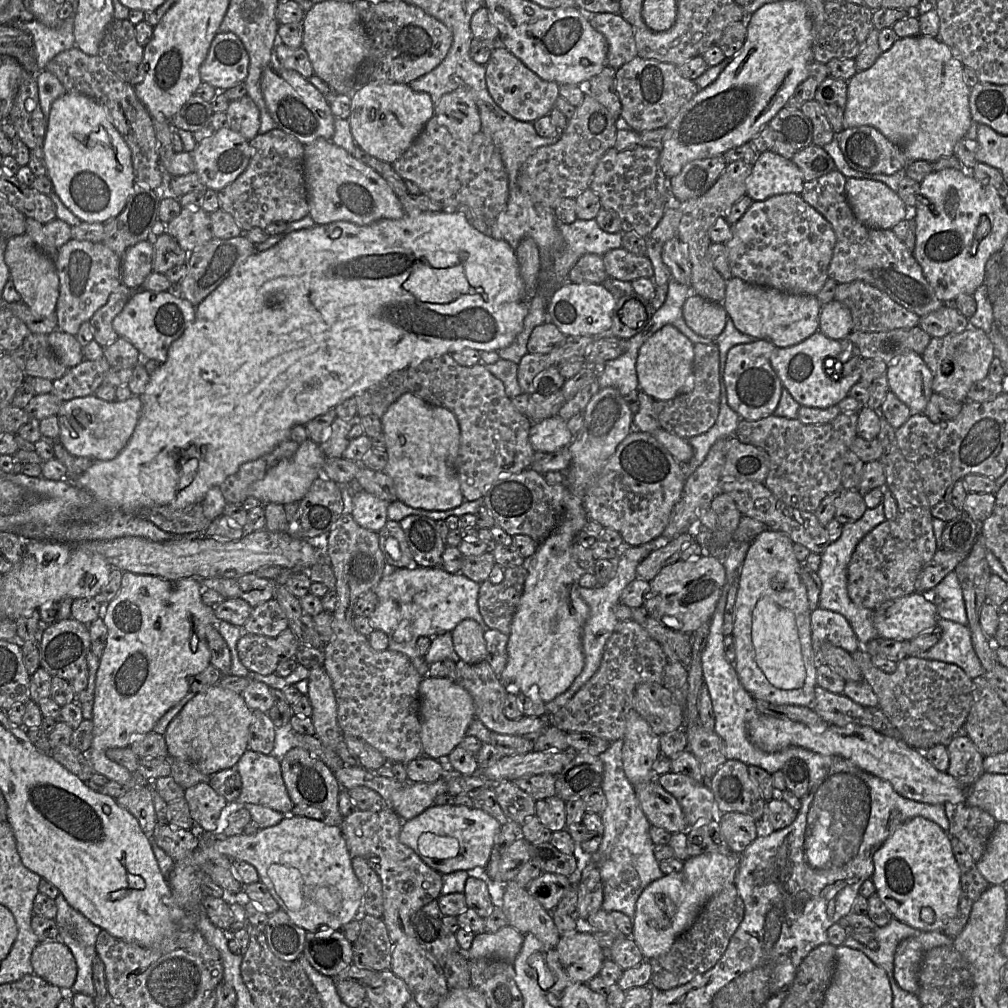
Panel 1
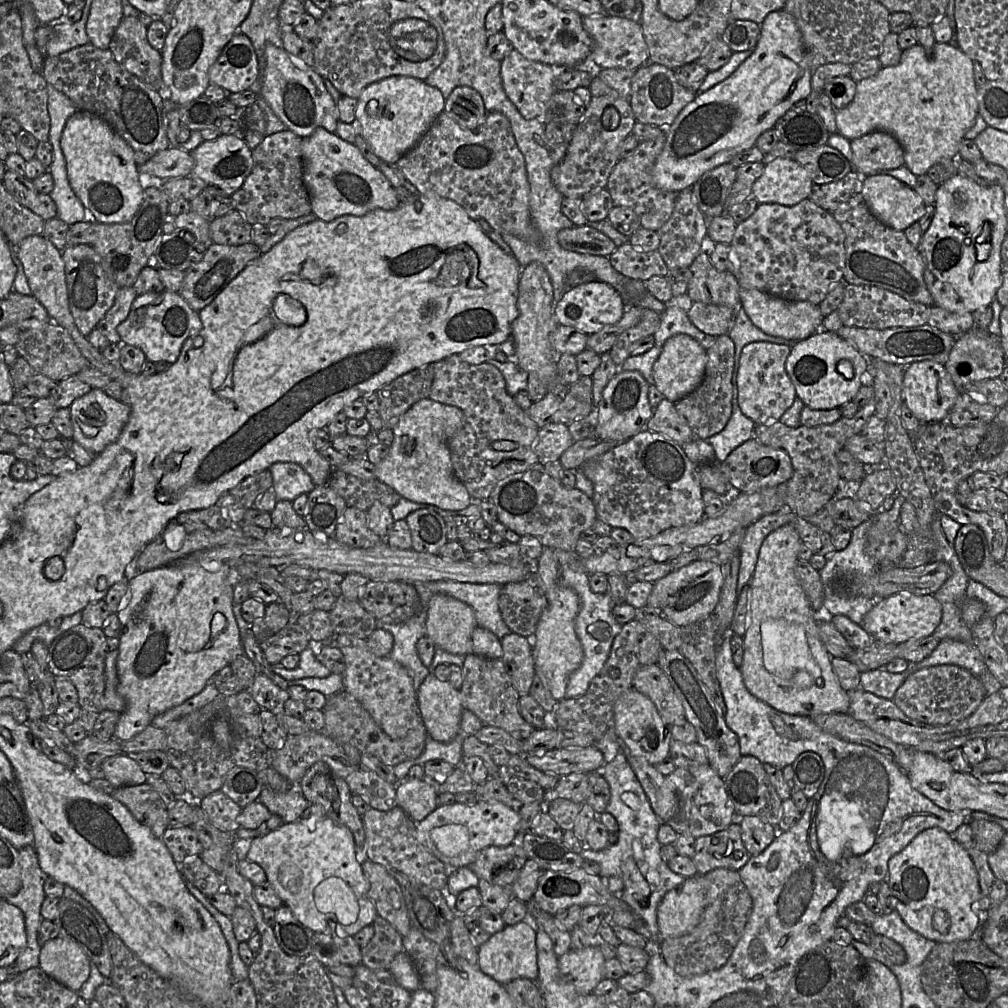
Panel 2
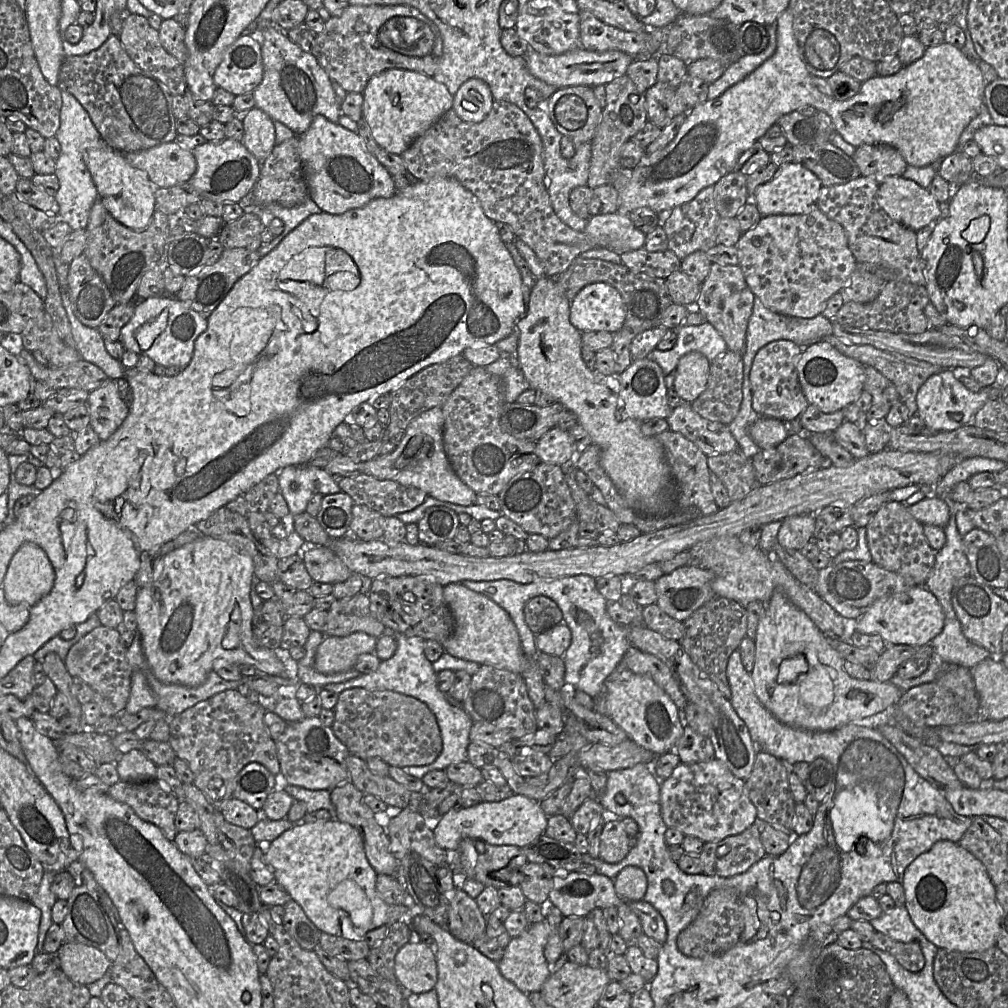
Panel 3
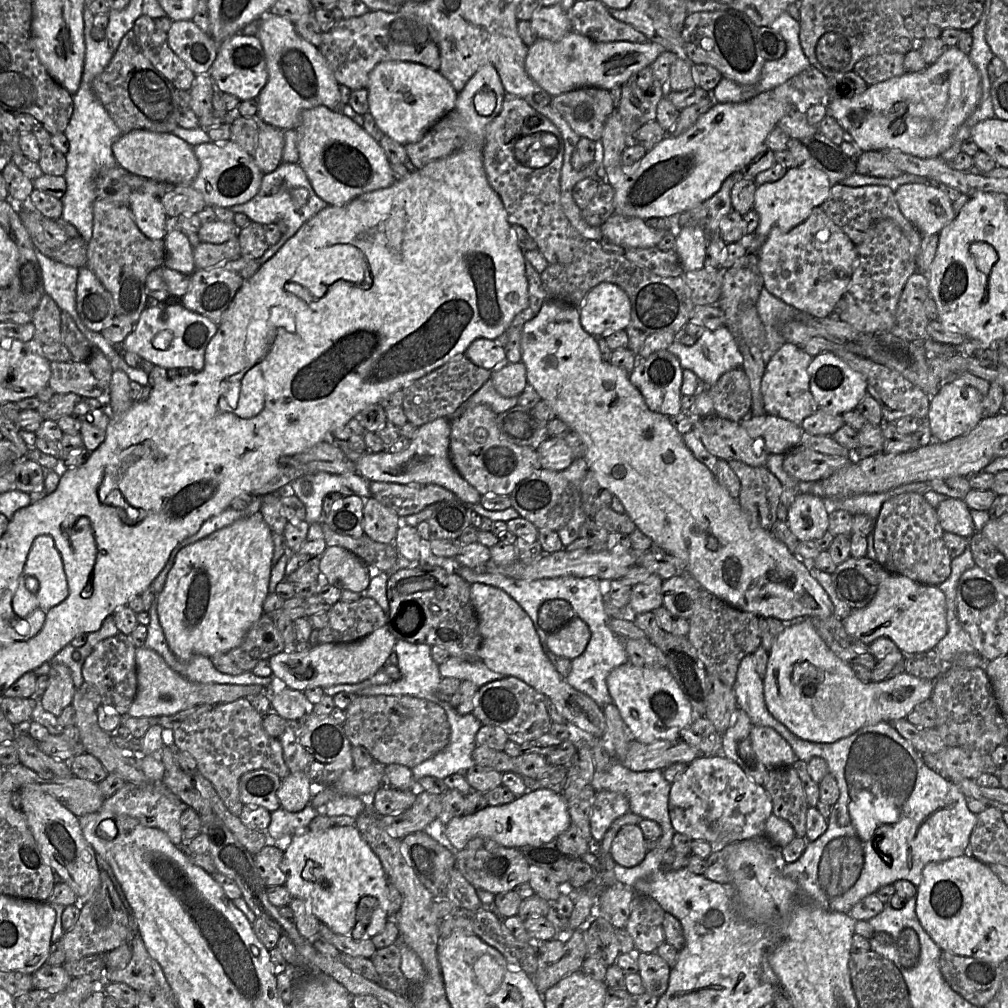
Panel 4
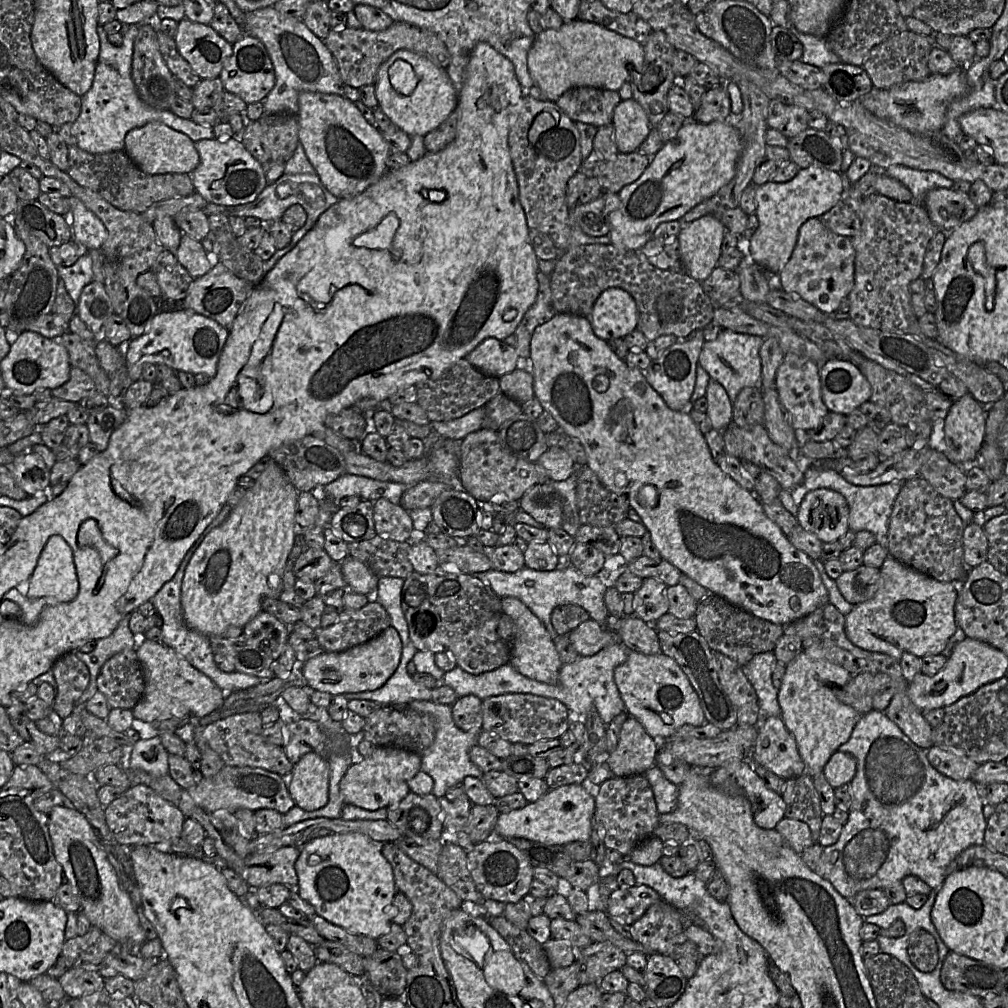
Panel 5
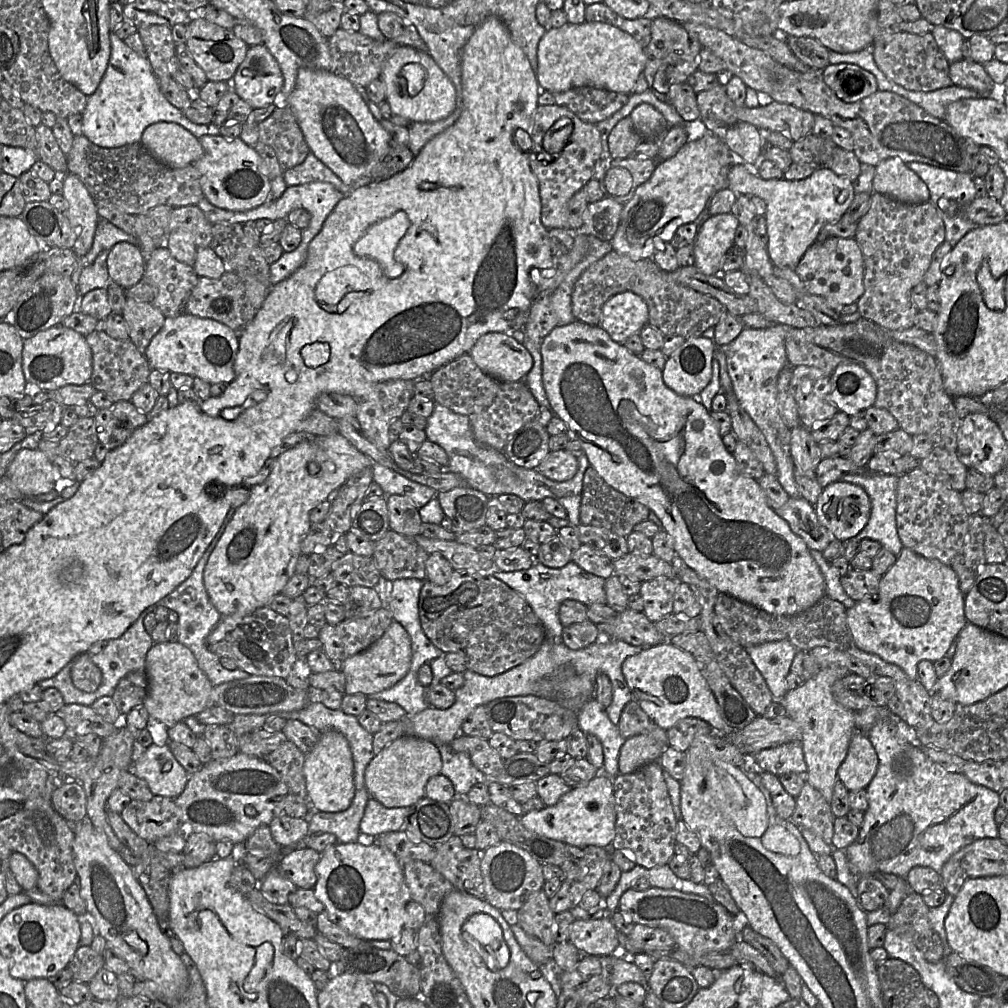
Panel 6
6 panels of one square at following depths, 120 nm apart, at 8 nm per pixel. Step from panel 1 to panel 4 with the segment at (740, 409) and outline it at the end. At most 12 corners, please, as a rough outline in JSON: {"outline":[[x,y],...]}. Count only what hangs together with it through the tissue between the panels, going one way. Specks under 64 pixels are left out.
{"outline":[[785,342],[766,364],[766,414],[801,425],[819,406],[812,356]]}

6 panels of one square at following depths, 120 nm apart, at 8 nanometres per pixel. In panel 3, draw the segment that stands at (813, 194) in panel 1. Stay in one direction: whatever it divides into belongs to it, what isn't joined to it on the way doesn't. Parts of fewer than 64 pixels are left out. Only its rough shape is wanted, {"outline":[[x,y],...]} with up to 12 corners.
{"outline":[[863,175],[822,186],[858,267],[926,286],[916,231],[876,201]]}

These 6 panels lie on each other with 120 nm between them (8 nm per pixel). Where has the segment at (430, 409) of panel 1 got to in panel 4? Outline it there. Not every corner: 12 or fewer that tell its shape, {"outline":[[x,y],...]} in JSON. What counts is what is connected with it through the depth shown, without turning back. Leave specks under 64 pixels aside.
{"outline":[[450,418],[418,427],[400,453],[367,452],[368,481],[436,484],[462,503],[481,494],[450,459]]}

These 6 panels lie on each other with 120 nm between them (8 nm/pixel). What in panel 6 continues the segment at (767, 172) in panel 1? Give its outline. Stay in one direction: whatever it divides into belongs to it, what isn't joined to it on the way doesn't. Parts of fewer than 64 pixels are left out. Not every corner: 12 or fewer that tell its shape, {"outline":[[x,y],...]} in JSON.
{"outline":[[741,162],[728,188],[767,205],[766,248],[794,268],[847,212],[853,182],[825,166],[765,180]]}

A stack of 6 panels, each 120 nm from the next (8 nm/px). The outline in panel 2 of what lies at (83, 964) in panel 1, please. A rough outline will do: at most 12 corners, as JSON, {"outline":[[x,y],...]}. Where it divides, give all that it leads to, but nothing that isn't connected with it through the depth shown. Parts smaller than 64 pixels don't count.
{"outline":[[66,886],[53,920],[58,937],[91,960],[79,998],[108,982],[111,932],[97,909]]}

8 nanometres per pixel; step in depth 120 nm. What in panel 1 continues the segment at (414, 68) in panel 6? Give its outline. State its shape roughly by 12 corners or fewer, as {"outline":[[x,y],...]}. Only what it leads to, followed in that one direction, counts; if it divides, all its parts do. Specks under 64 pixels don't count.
{"outline":[[407,84],[352,92],[357,146],[393,164],[434,114]]}

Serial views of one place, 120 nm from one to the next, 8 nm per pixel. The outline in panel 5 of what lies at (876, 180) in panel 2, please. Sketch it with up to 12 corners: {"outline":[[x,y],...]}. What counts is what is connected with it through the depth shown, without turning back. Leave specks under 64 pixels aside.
{"outline":[[928,191],[923,205],[946,234],[979,209],[967,193]]}

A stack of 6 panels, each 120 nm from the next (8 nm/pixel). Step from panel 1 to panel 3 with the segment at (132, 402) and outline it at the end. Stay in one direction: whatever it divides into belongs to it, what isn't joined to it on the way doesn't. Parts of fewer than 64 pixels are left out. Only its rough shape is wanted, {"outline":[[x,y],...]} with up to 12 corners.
{"outline":[[109,378],[89,393],[89,425],[100,441],[120,428],[130,406]]}

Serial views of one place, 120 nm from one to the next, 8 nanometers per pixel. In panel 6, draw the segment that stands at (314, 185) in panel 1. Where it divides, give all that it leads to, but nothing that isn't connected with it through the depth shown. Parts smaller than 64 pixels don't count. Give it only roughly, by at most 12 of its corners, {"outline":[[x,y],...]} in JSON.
{"outline":[[300,68],[285,103],[310,151],[355,188],[391,138],[356,87]]}

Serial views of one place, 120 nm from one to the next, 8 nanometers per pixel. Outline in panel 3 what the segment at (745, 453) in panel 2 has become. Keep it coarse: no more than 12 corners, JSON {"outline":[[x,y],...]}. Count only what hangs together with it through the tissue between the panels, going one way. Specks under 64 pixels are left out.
{"outline":[[801,432],[751,457],[758,485],[831,465]]}

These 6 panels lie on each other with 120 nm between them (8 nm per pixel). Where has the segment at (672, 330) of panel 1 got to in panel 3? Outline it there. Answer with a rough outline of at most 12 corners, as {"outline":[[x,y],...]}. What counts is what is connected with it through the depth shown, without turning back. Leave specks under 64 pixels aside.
{"outline":[[682,356],[670,377],[687,403],[707,387],[709,360]]}

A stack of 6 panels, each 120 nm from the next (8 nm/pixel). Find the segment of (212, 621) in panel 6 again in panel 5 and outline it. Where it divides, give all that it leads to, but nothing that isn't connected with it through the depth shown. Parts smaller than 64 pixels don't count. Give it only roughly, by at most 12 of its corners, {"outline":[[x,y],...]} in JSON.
{"outline":[[199,537],[174,577],[150,600],[162,618],[160,641],[173,648],[222,691],[271,679],[223,672],[210,637],[190,628],[181,585]]}

